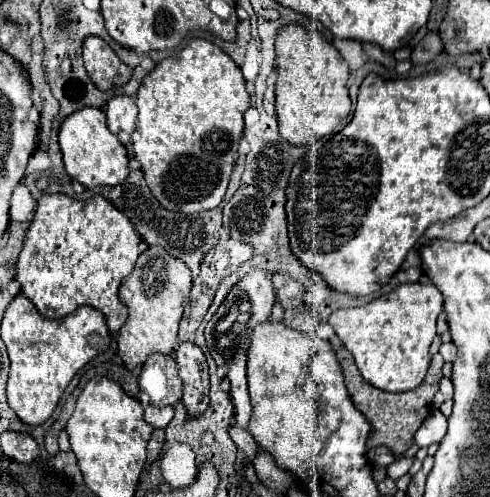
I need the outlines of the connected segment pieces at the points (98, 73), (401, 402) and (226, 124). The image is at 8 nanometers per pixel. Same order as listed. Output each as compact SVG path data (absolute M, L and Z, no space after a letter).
M88 36L82 46L82 58L84 68L98 90L120 88L132 76L132 68L128 68L102 38Z
M342 346L340 350L336 350L336 356L338 356L338 362L344 370L344 378L346 378L346 388L350 392L350 398L354 402L354 406L368 418L368 422L372 424L372 434L368 438L368 448L374 448L374 446L388 446L394 456L402 456L410 446L412 446L412 440L414 440L414 434L416 430L420 428L420 424L428 418L430 414L430 402L434 398L434 394L438 392L438 384L440 384L440 378L442 378L442 356L440 354L434 354L432 356L432 364L430 364L430 370L424 378L424 382L410 390L410 392L400 392L400 394L390 394L390 392L384 392L384 390L378 390L370 384L364 382L362 374L358 372L356 364L354 364L354 358L352 354Z
M192 38L178 58L166 58L142 80L138 94L138 124L132 134L134 156L142 164L142 172L150 192L156 196L162 208L194 214L200 210L216 208L226 192L234 156L238 154L238 142L244 130L244 112L250 108L250 96L246 92L246 80L240 68L212 42Z

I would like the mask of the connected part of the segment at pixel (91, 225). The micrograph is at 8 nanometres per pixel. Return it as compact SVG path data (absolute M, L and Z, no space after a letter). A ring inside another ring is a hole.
M44 194L38 200L34 220L26 232L24 248L18 258L16 280L22 284L22 294L32 300L44 318L56 320L72 314L80 306L92 306L106 316L110 332L118 332L128 318L128 310L118 298L118 288L122 280L128 278L134 270L136 258L140 254L138 244L140 236L134 232L130 220L114 206L110 206L106 198L96 196L92 200L78 202L64 194Z

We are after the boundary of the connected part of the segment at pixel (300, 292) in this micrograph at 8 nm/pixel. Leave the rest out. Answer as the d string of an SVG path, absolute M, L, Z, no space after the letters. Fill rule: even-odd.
M282 272L272 274L272 286L276 292L276 302L280 302L284 310L298 306L304 298L304 286L292 280L288 274L282 274Z

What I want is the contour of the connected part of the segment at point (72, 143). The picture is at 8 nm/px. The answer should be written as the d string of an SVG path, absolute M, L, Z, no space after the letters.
M82 108L70 114L60 128L58 134L64 166L70 178L80 182L84 188L96 186L116 186L130 174L128 170L128 154L122 142L108 130L106 114L98 108Z

